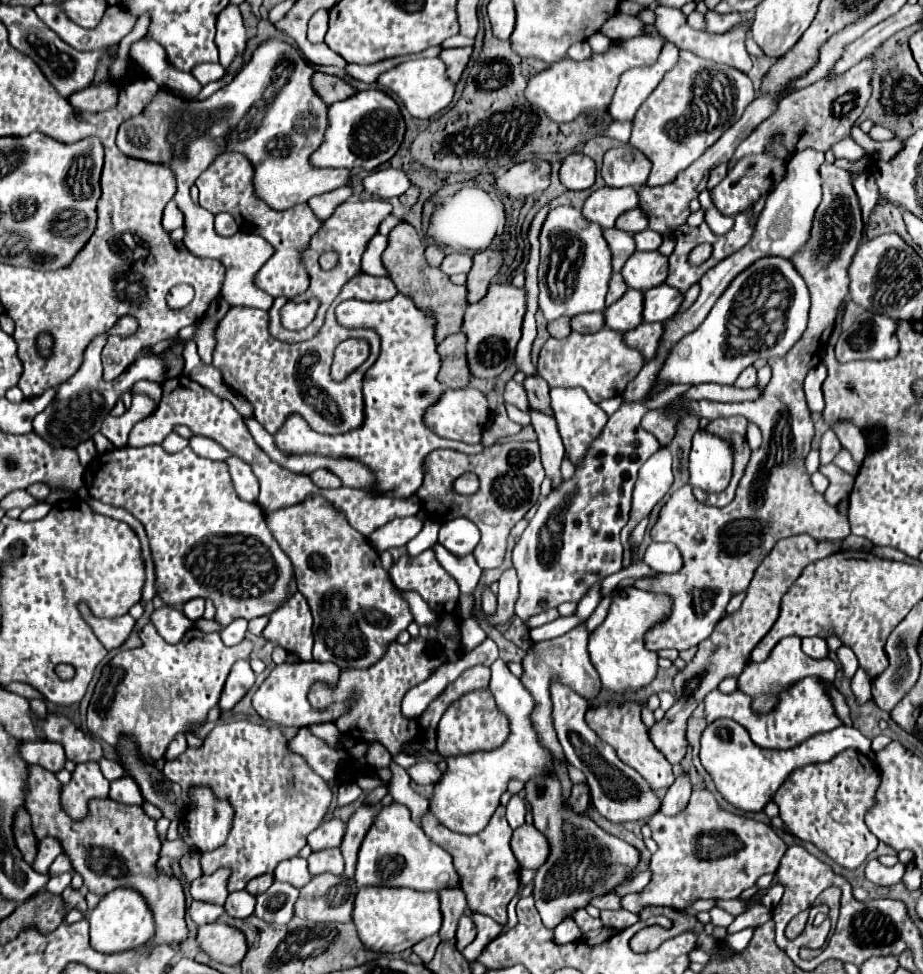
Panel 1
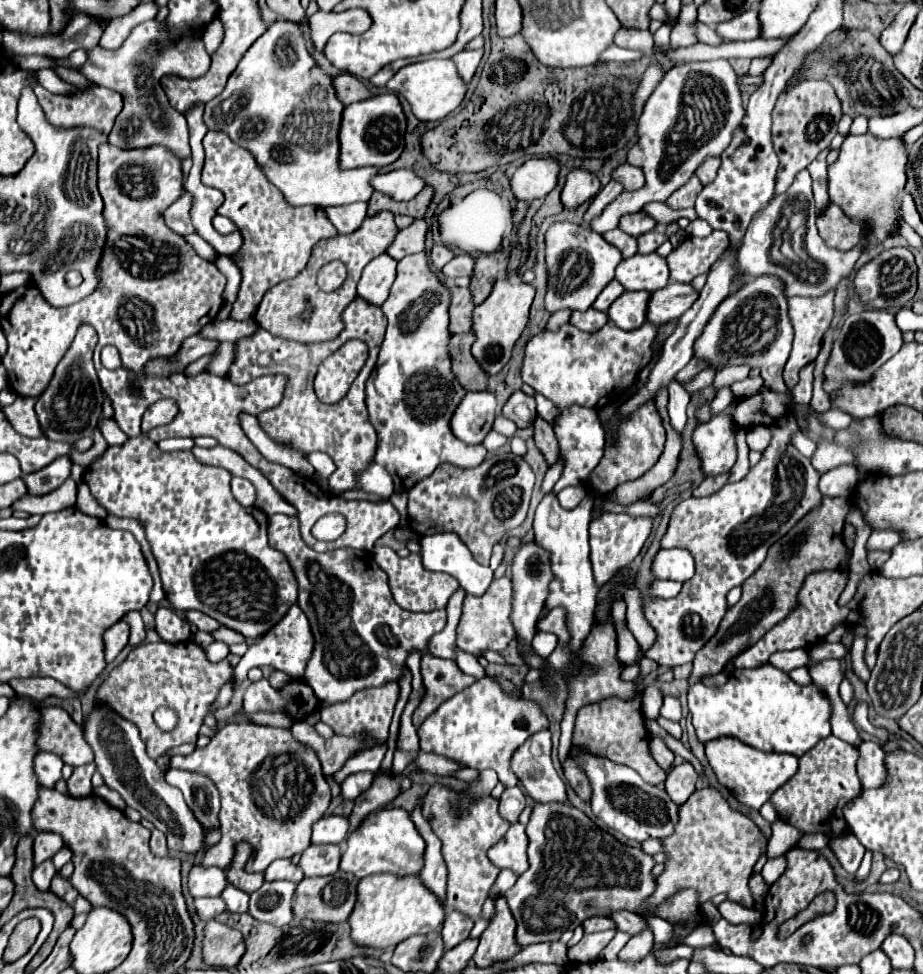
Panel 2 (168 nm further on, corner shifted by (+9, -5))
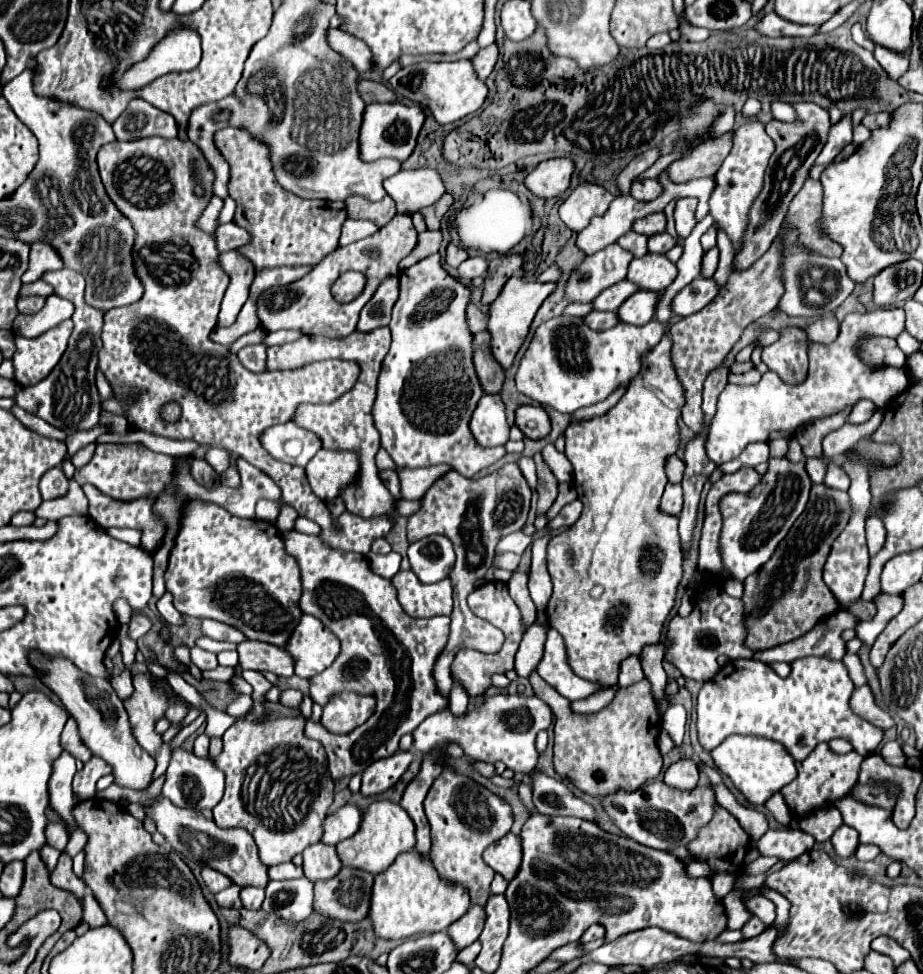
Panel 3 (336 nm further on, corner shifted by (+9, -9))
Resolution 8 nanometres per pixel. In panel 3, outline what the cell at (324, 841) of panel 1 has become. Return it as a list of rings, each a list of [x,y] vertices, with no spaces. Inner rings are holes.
[[[346,803],[336,813],[328,815],[324,821],[324,837],[322,843],[326,845],[338,845],[342,839],[348,839],[356,833],[362,821],[362,809]]]

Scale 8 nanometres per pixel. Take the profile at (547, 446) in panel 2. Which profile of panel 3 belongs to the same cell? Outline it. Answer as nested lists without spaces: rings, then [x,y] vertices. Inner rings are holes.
[[[536,455],[534,463],[538,467],[538,515],[546,515],[558,495],[558,483],[548,465],[542,461],[542,455]]]

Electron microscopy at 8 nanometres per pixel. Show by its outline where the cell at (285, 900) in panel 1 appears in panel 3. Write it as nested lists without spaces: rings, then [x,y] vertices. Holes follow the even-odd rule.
[[[306,877],[288,881],[270,881],[266,885],[266,899],[262,909],[282,919],[304,921],[312,915],[314,907],[314,883]]]

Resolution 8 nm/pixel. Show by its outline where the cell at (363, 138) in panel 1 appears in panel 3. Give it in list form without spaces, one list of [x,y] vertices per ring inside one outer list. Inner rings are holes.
[[[372,103],[364,111],[364,123],[360,129],[360,157],[364,161],[376,161],[382,157],[392,157],[406,161],[414,147],[418,133],[424,125],[424,109],[418,105],[402,105],[402,103]]]

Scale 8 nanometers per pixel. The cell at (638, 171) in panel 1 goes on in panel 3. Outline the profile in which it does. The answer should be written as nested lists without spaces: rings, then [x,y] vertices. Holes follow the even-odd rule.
[[[648,179],[648,181],[636,181],[632,185],[632,195],[638,201],[652,201],[656,197],[660,197],[664,193],[664,187],[656,181],[656,179]]]

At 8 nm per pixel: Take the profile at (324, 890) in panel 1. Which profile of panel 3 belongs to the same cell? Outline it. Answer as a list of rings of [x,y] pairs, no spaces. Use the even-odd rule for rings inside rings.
[[[342,867],[336,877],[316,883],[314,909],[340,921],[360,921],[368,917],[372,885],[372,873],[354,867]]]

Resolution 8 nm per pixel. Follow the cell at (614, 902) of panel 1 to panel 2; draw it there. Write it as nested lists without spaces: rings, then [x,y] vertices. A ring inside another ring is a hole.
[[[614,911],[612,919],[616,921],[620,931],[626,931],[630,935],[636,935],[636,933],[640,933],[646,927],[646,921],[640,915],[630,913],[630,911]]]

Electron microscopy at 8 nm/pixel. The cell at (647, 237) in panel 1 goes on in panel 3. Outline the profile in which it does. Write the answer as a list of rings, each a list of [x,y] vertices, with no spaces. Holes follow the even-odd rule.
[[[666,231],[658,233],[658,235],[652,235],[648,239],[648,251],[650,253],[668,253],[674,245],[676,245],[676,239],[672,235],[668,235]]]

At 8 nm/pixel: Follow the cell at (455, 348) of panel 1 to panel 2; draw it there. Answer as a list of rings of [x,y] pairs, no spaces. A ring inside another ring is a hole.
[[[472,333],[452,335],[448,345],[448,353],[452,359],[452,373],[466,391],[484,391],[488,375],[484,375],[484,371],[480,371],[480,365],[472,359],[472,353],[470,353],[472,343],[474,343]],[[464,343],[466,343],[466,349],[464,349]]]

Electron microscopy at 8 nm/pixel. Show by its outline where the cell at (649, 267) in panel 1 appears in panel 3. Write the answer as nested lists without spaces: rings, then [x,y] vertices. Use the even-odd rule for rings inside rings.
[[[646,253],[640,259],[632,259],[628,267],[628,281],[636,283],[640,289],[664,291],[678,275],[676,263],[672,263],[666,255]]]

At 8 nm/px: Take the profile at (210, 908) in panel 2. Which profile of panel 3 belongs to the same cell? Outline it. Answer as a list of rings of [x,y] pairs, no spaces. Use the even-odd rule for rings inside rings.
[[[232,883],[228,889],[216,893],[216,901],[220,907],[234,907],[234,909],[242,909],[242,901],[240,901],[240,891],[242,887]]]

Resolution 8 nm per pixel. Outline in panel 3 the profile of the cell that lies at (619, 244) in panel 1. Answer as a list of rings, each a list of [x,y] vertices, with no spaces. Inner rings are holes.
[[[630,231],[630,233],[626,233],[626,235],[622,235],[622,237],[618,239],[618,245],[624,247],[624,249],[628,249],[628,251],[632,251],[634,257],[644,257],[644,255],[648,253],[646,241],[648,241],[646,235],[640,235],[640,233]]]

